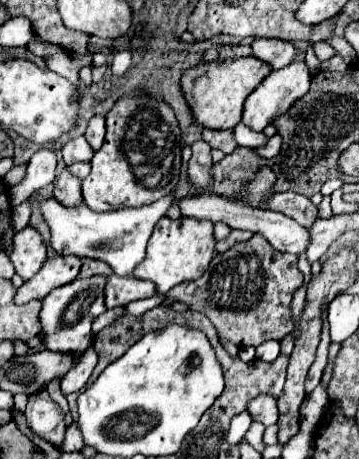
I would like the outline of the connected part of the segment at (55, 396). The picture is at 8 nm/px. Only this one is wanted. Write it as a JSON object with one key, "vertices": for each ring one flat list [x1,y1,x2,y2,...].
{"vertices":[[54,380,47,385,47,390,49,392,50,397,59,404,62,412,64,413,66,426,70,426,70,423,73,423,73,418,69,410,69,405,67,399,64,395,62,395,60,390,60,382]]}

